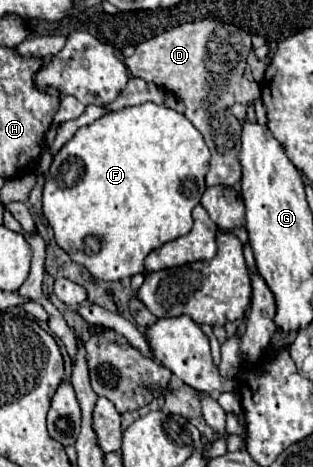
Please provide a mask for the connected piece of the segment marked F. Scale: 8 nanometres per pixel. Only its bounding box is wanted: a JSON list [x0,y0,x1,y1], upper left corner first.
[43,103,211,281]

